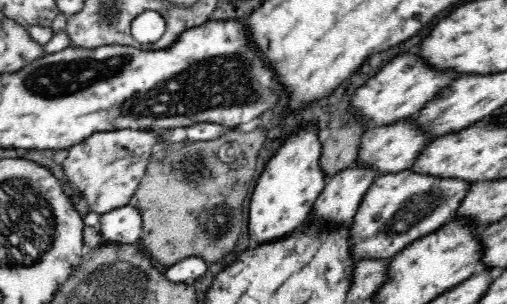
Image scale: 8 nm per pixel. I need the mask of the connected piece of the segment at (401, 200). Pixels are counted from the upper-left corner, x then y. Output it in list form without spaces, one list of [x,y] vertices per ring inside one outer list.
[[[414,169],[378,174],[363,196],[352,222],[352,249],[357,261],[391,259],[415,240],[437,231],[456,216],[472,182],[466,179],[418,173]]]

